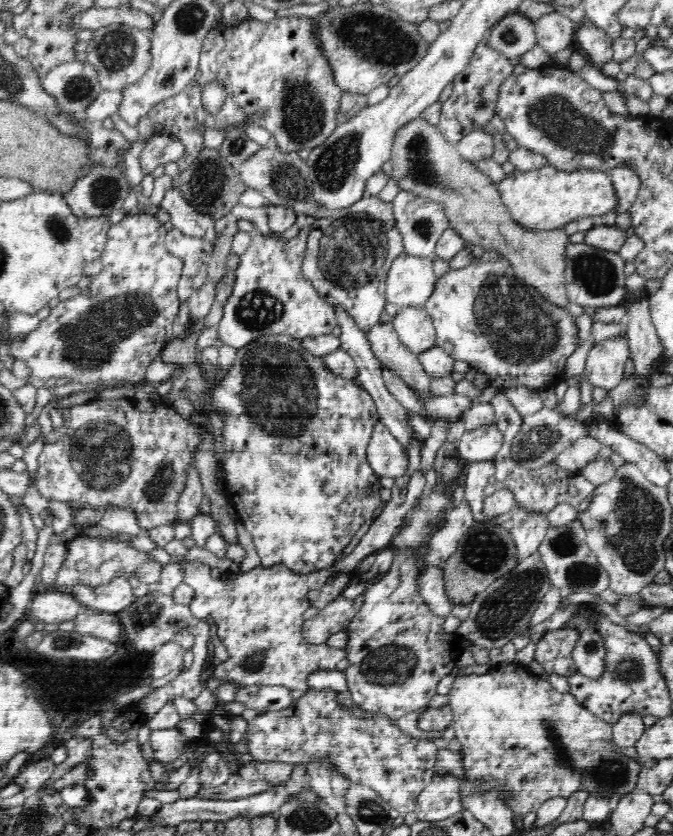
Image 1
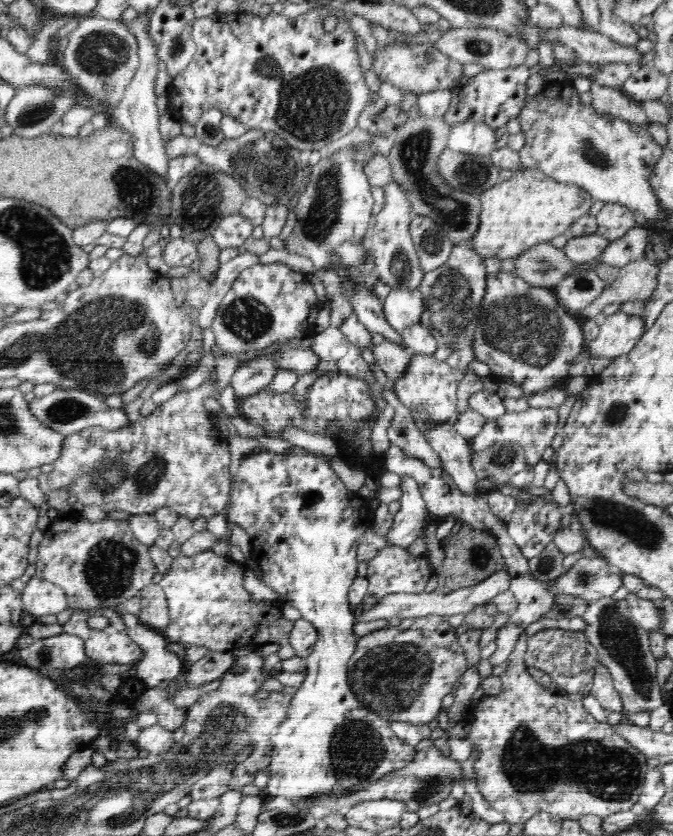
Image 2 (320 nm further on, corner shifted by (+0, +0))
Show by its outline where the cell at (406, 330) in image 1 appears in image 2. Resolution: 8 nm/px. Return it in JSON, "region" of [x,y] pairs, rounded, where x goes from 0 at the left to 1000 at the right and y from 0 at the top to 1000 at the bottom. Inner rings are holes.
{"region":[[[587,344],[571,356],[571,378],[591,397],[624,388],[630,362],[623,346]]]}

